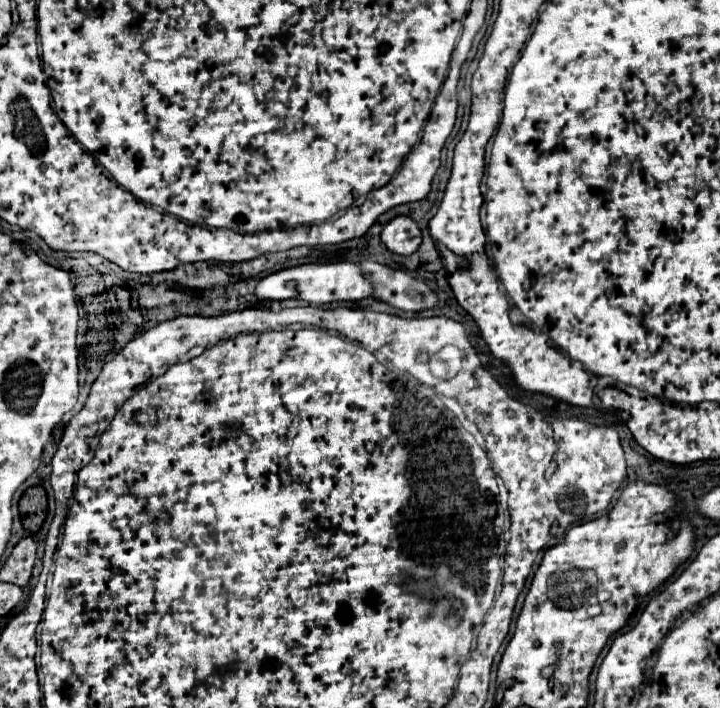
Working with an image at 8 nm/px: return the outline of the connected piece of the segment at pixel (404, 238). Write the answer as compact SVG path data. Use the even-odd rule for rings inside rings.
M395 217L381 231L381 241L391 253L411 255L421 245L421 231L411 217Z

